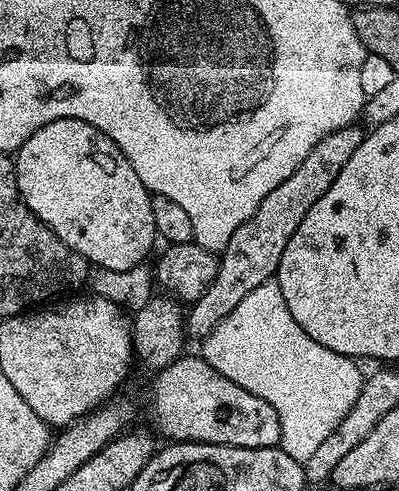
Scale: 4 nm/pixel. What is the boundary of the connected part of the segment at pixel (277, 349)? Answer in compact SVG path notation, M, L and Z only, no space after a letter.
M268 284L261 288L253 288L217 328L207 338L202 339L201 356L221 376L233 380L233 384L241 384L245 392L253 392L253 396L261 396L273 408L279 417L279 446L293 460L304 463L317 452L318 446L333 432L341 420L345 420L353 400L357 400L357 392L363 387L364 371L359 371L356 359L346 358L341 352L327 350L325 344L312 342L311 338L293 320L293 312L287 310L285 296L279 294L278 285Z

